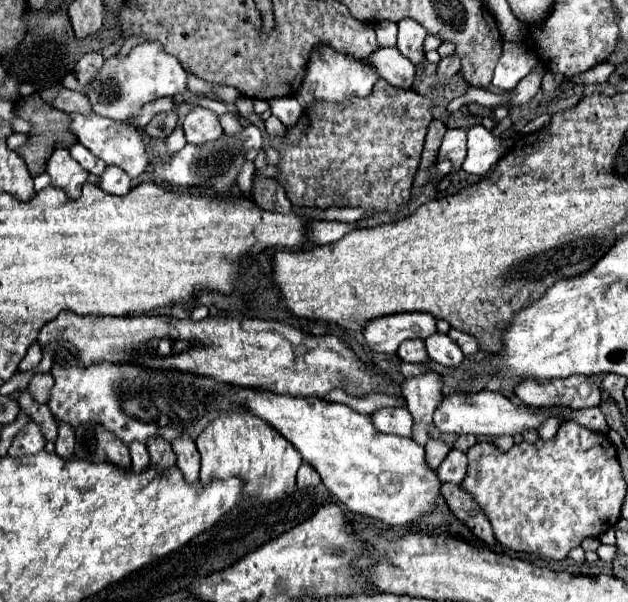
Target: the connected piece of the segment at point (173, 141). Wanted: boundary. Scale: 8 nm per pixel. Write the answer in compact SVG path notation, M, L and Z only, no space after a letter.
M178 125L178 127L172 131L172 135L170 135L170 137L166 137L166 147L168 147L168 151L170 151L170 153L176 153L176 151L180 151L184 145L186 145L184 129Z

